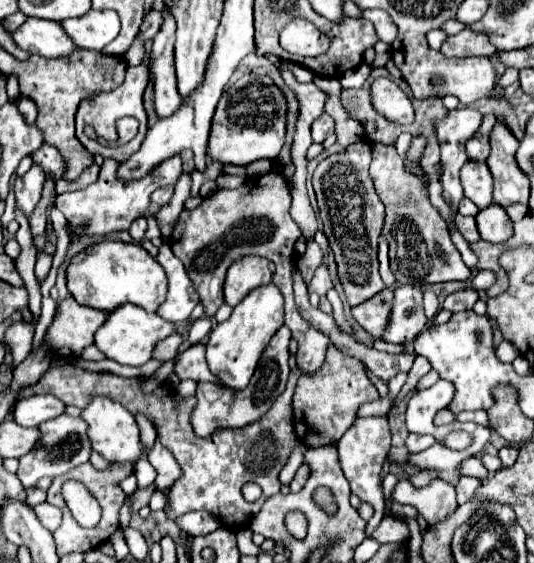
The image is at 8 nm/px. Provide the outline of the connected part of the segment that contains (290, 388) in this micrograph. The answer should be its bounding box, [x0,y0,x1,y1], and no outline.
[37,366,301,532]

